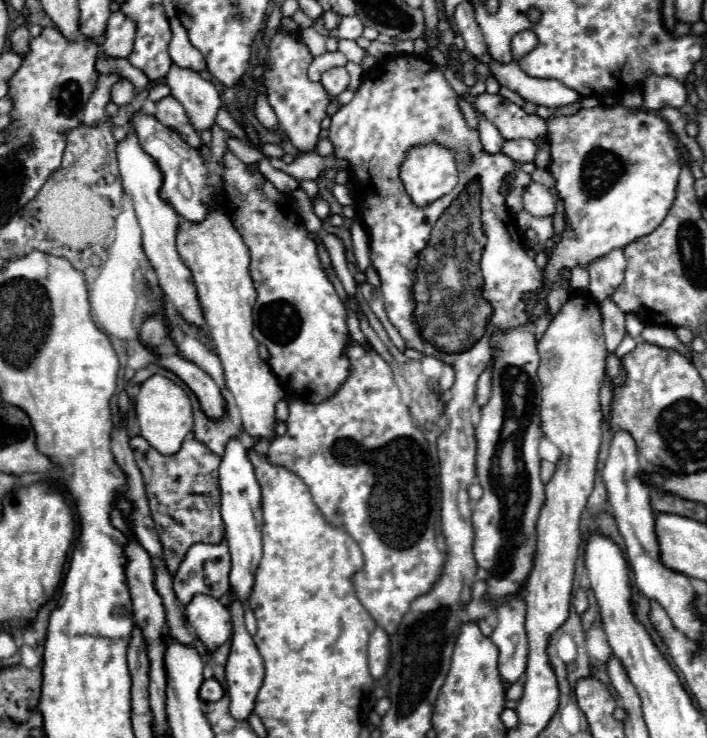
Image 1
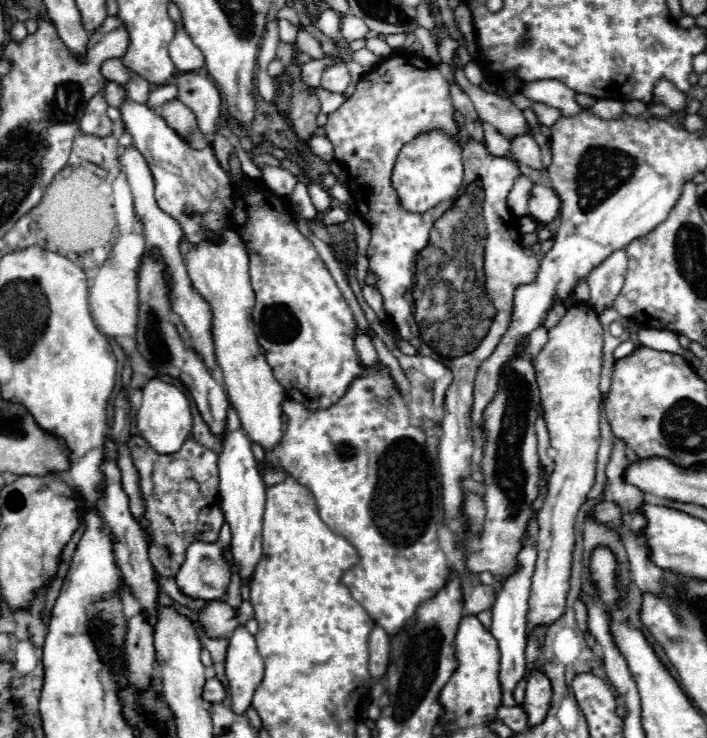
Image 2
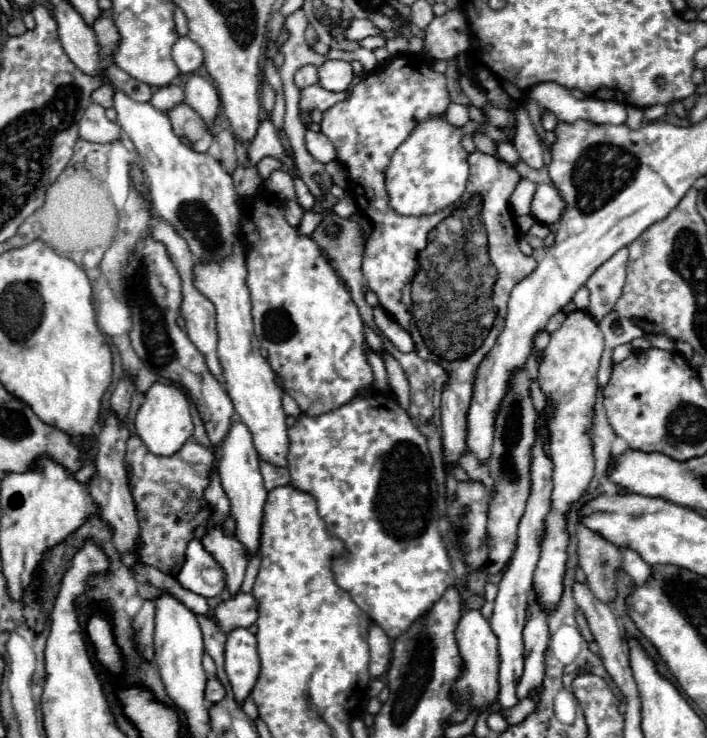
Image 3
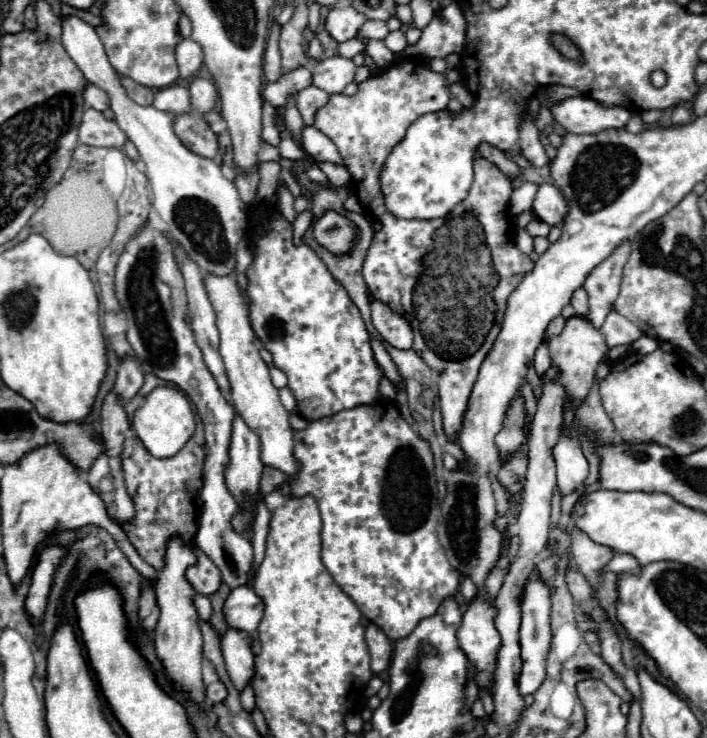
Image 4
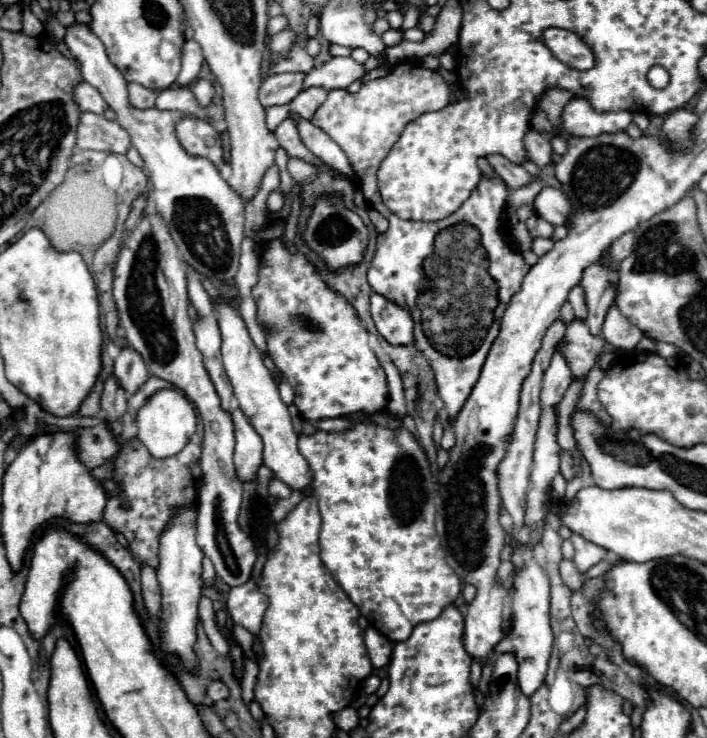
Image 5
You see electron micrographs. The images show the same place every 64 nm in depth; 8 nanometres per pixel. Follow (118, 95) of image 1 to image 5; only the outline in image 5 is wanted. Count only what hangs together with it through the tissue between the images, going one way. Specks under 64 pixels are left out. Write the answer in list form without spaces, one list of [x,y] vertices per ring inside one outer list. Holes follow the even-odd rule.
[[[80,82],[76,88],[74,88],[74,102],[80,106],[80,112],[94,112],[94,114],[102,114],[108,104],[104,102],[104,98],[100,96],[100,92],[86,84],[86,82]]]

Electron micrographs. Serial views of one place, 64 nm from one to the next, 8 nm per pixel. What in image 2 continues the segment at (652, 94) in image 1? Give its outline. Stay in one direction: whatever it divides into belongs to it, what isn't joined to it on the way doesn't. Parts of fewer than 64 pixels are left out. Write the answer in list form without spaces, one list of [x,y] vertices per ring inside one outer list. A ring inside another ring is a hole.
[[[658,80],[654,86],[654,96],[656,102],[666,104],[674,112],[682,112],[686,108],[686,96],[668,80]]]

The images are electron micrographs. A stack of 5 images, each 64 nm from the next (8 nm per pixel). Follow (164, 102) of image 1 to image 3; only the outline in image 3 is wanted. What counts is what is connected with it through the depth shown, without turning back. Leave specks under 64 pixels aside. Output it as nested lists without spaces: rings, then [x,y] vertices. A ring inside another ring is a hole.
[[[186,104],[176,106],[168,112],[172,128],[176,136],[180,136],[186,144],[190,144],[196,152],[208,152],[214,144],[214,134],[204,126],[204,120]]]

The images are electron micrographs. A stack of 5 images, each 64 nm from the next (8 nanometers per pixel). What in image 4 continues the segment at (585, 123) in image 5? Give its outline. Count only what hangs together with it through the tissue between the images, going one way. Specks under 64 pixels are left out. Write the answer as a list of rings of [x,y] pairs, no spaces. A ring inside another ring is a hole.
[[[588,96],[566,98],[550,110],[554,120],[572,134],[600,134],[608,128],[624,128],[632,116],[626,108],[604,108]]]

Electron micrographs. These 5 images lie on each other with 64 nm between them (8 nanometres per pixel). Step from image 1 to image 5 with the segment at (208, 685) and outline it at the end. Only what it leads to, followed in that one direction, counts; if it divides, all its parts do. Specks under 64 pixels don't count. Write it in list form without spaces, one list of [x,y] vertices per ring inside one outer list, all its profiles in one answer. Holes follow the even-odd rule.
[[[214,680],[210,686],[208,686],[208,698],[212,700],[212,702],[218,702],[218,700],[222,700],[222,698],[228,698],[228,688],[220,682],[220,680]]]

